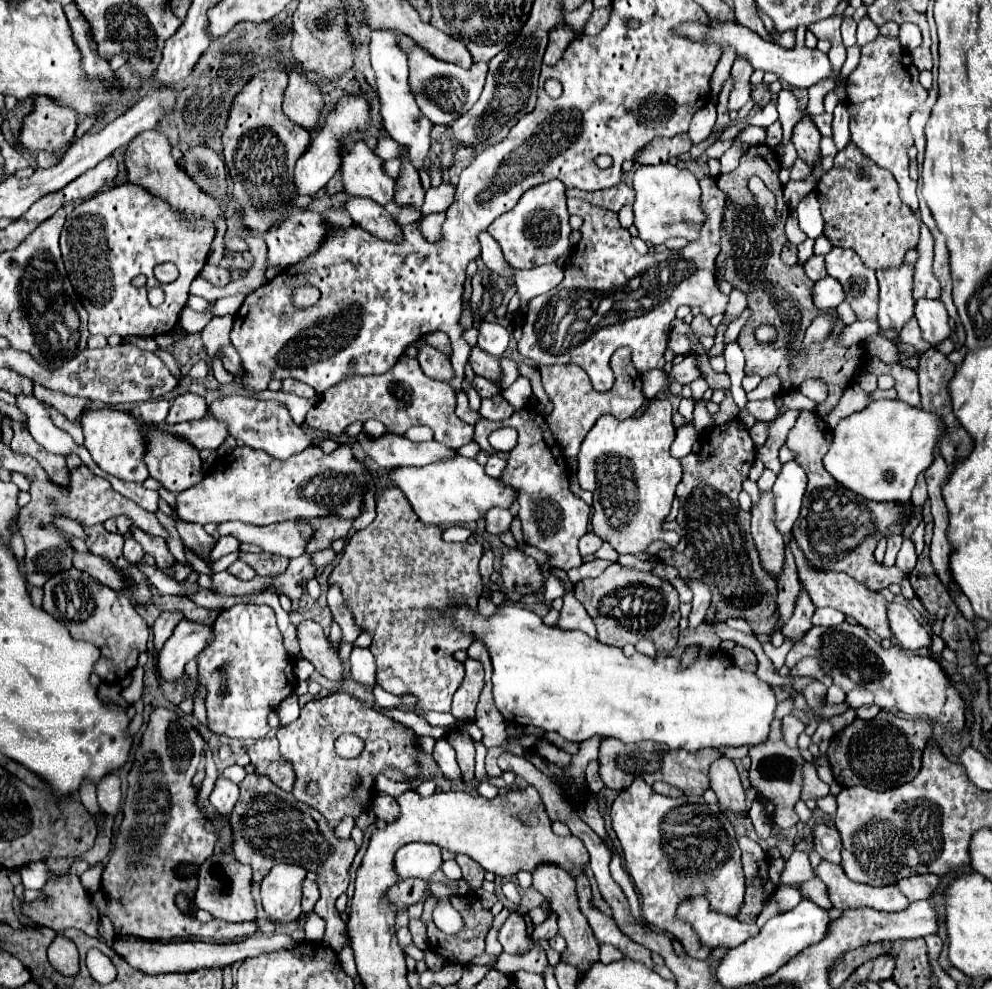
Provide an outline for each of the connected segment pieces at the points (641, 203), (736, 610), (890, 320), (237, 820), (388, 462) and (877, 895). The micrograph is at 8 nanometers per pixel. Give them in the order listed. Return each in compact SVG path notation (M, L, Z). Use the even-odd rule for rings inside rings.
M670 163L660 165L640 165L634 171L634 225L644 241L654 245L664 243L670 237L686 237L694 241L698 237L700 225L704 223L704 213L700 211L700 187L696 177Z
M728 421L728 423L724 423L724 425L712 427L710 431L706 431L704 441L702 441L702 447L700 447L700 453L690 453L690 455L686 455L686 457L682 459L684 477L682 477L682 481L680 481L678 487L676 487L676 497L680 499L680 513L678 513L676 521L678 521L678 525L680 525L682 531L684 531L686 549L684 549L682 553L664 551L664 549L662 549L662 551L658 551L658 559L660 559L662 563L668 563L668 565L676 567L678 573L680 573L680 577L682 577L686 583L690 583L690 581L694 579L694 581L702 581L704 585L710 587L710 591L712 591L712 603L710 603L710 609L708 609L708 615L706 615L708 621L720 621L720 623L722 623L722 621L726 621L726 619L730 619L730 617L742 617L742 619L746 619L746 621L752 625L754 635L760 635L760 633L772 635L772 631L774 631L774 627L776 627L776 623L774 623L774 613L776 613L776 593L778 593L778 589L776 589L776 583L772 581L772 577L768 577L768 573L764 573L764 569L760 569L758 553L756 553L756 547L754 547L754 541L752 541L752 535L750 535L750 515L746 515L746 511L742 511L742 509L738 507L738 493L742 491L742 481L748 477L748 469L752 467L754 459L756 459L756 447L754 447L754 443L752 443L752 439L750 439L748 429L744 429L738 421Z
M900 265L878 271L880 283L880 329L896 331L896 347L902 345L900 331L914 317L912 265Z
M258 773L246 775L246 779L240 783L240 797L228 817L228 823L232 831L232 855L240 863L252 867L254 885L260 883L262 877L266 877L278 863L302 865L306 871L316 871L320 899L314 911L326 921L322 943L336 953L350 945L346 923L340 919L334 901L348 889L348 869L356 855L354 841L336 841L334 831L328 829L328 823L320 813L308 809L308 805L300 805L300 801L294 801L290 791L276 787L268 777Z
M364 431L356 437L362 451L382 469L392 469L400 465L428 465L444 457L454 457L456 451L440 445L438 441L412 443L402 435L386 433L382 437L368 437Z
M822 859L818 867L814 867L814 875L826 883L828 897L836 909L872 907L878 911L900 911L910 903L896 889L896 885L870 887L848 881L844 869L838 863L830 863L826 859Z

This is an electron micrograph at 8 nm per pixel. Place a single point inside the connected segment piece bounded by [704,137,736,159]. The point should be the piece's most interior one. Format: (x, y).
(715, 151)

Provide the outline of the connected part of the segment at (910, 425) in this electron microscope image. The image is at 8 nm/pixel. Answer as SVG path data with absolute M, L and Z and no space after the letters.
M898 399L888 401L872 401L866 409L852 413L844 417L836 427L834 427L834 441L830 445L830 451L824 455L822 463L824 469L846 489L852 493L868 499L868 501L894 501L894 503L904 503L910 501L910 493L914 489L916 477L928 469L928 465L934 459L934 447L936 447L936 437L940 431L940 421L932 417L930 413L924 413L920 407L910 407Z

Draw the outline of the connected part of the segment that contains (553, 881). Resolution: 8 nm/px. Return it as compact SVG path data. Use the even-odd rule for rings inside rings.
M542 863L538 867L532 869L532 887L536 891L540 891L550 903L552 909L558 913L558 927L560 927L560 935L566 941L566 949L562 951L562 961L578 967L578 969L586 969L592 961L598 959L598 941L586 921L586 917L580 913L578 909L578 899L576 899L576 891L574 891L574 881L572 877L556 863Z

